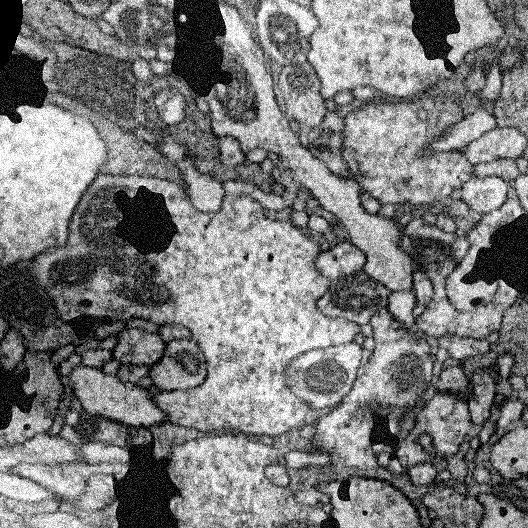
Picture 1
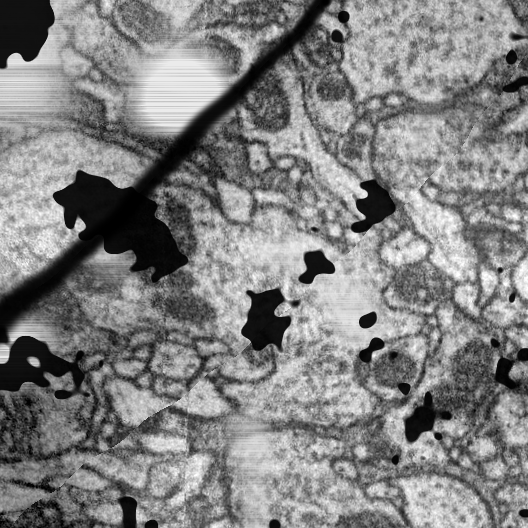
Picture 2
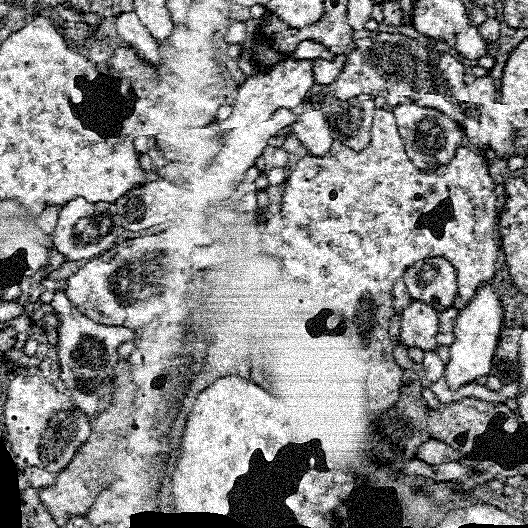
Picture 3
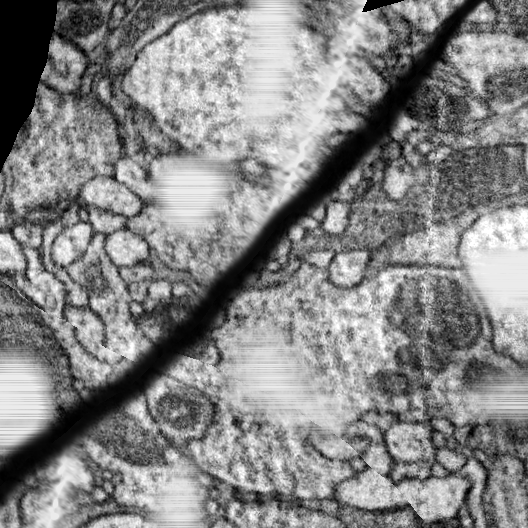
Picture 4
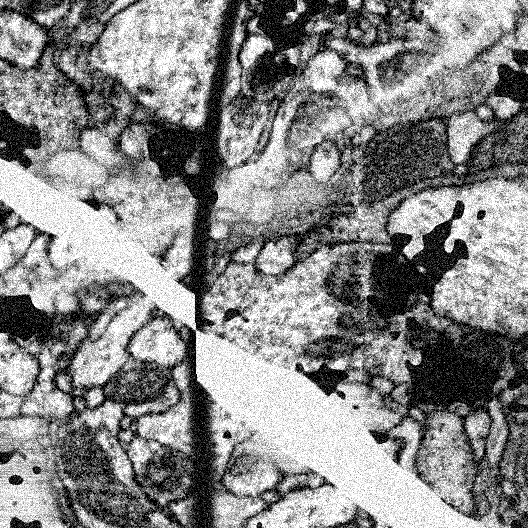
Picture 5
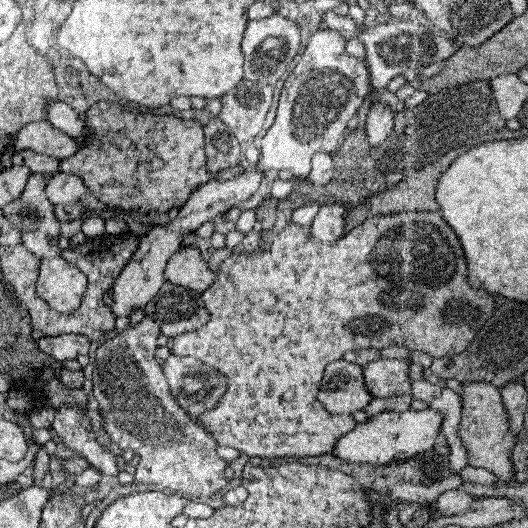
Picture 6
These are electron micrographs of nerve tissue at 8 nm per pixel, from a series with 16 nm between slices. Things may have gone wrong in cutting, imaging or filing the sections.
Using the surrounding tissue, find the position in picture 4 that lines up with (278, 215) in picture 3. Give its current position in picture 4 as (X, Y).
(289, 280)

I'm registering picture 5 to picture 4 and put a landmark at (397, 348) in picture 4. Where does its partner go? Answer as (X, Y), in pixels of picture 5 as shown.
(339, 315)

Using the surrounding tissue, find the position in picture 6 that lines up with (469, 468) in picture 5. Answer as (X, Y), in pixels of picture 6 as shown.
(509, 436)

